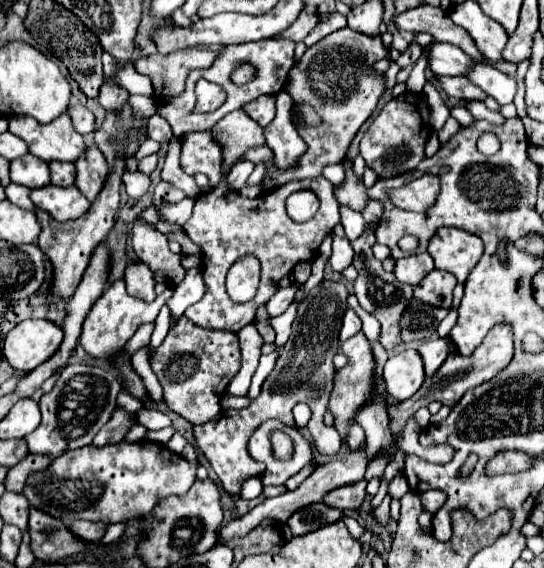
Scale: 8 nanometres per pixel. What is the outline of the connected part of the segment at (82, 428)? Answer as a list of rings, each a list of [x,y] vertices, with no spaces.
[[[66,365],[60,371],[60,377],[54,389],[40,399],[42,423],[36,431],[26,435],[30,453],[44,453],[52,457],[60,457],[70,449],[78,449],[90,445],[100,427],[110,419],[116,409],[116,395],[120,391],[120,383],[112,373],[92,365]]]

